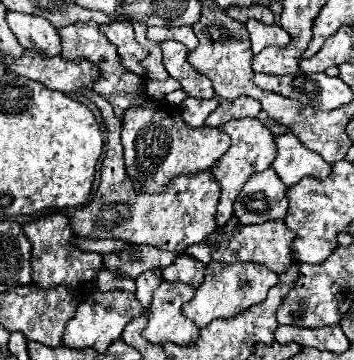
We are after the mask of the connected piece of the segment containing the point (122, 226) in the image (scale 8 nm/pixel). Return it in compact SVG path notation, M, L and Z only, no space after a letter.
M85 90L85 96L101 110L107 130L107 150L105 150L105 158L101 166L101 182L95 198L87 202L81 210L75 210L71 216L73 232L83 238L117 238L129 244L157 246L177 254L205 240L217 228L213 214L221 190L217 180L213 180L213 174L205 170L205 172L195 172L193 176L175 176L169 182L169 188L165 188L165 192L161 194L141 192L141 186L133 184L133 180L125 170L123 146L119 136L121 120L113 114L111 104L101 96L97 96L93 90Z

